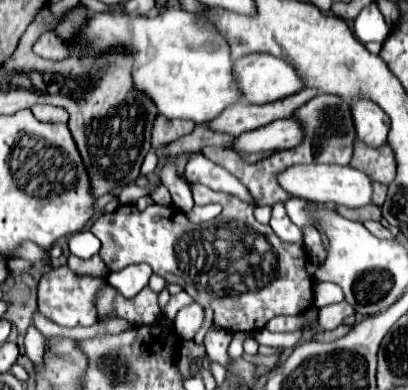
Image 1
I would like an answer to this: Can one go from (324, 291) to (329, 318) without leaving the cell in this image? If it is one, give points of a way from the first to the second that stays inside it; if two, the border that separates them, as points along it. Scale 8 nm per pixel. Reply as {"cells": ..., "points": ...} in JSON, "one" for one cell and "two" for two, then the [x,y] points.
{"cells":"two","points":[[319,309],[324,308],[324,306],[331,306],[337,304],[338,302],[345,301]]}

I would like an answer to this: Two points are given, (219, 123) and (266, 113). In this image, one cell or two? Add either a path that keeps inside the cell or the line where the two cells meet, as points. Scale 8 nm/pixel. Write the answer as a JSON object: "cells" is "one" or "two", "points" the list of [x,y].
{"cells":"one","points":[[232,117]]}

